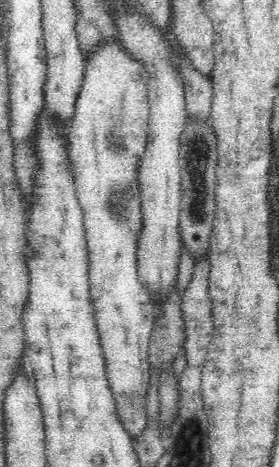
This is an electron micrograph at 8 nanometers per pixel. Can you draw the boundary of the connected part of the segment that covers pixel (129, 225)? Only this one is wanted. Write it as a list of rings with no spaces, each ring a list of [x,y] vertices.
[[[102,39],[101,44],[85,60],[85,78],[75,100],[71,126],[66,130],[68,160],[70,167],[73,167],[76,197],[83,210],[90,293],[105,358],[106,377],[115,399],[118,419],[130,438],[139,438],[147,428],[148,343],[155,318],[150,294],[141,285],[136,265],[137,238],[143,228],[137,173],[148,143],[148,82],[149,77],[143,63],[129,55],[123,45]]]

